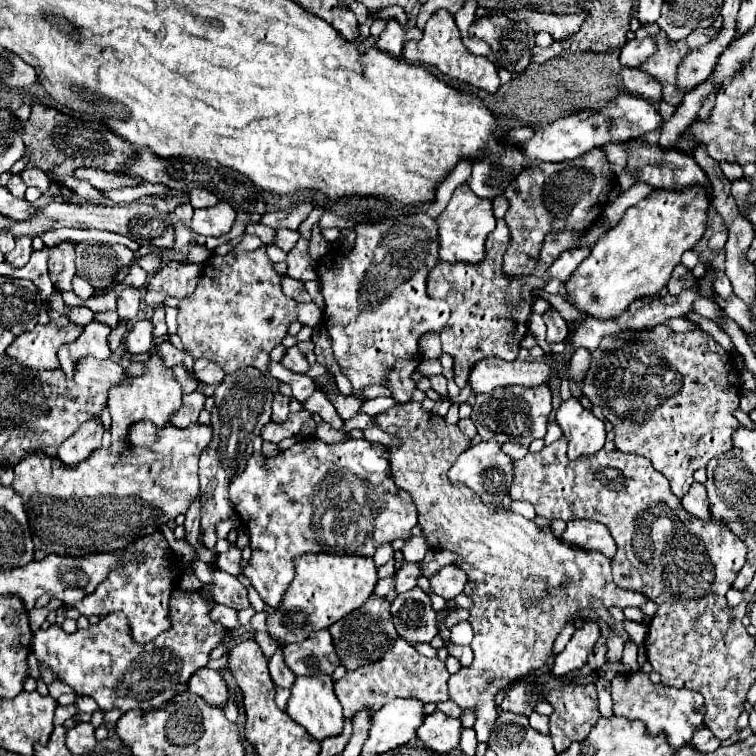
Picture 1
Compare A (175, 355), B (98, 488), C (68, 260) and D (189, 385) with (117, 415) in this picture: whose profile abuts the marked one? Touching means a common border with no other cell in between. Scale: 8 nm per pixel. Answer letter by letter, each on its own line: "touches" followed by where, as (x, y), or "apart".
A: touches (161, 357)
B: touches (128, 430)
C: apart
D: touches (177, 381)

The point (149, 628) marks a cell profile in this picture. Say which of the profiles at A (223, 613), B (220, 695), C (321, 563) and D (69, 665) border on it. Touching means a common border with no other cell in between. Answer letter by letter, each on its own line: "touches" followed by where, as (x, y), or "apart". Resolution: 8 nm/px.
A: apart
B: apart
C: apart
D: touches (130, 628)

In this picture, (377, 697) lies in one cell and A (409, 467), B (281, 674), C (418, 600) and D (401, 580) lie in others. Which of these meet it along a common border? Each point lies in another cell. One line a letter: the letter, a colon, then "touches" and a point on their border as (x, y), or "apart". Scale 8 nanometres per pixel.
A: touches (447, 687)
B: apart
C: touches (405, 640)
D: apart

